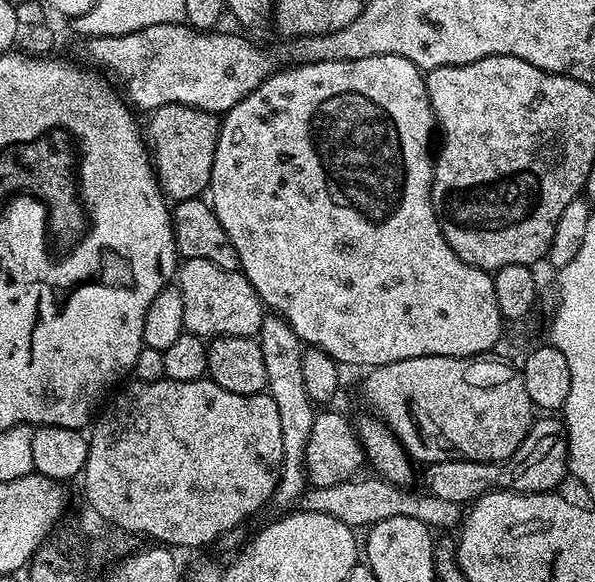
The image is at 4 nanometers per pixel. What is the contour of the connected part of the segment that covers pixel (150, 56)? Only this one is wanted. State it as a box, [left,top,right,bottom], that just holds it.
[85,22,280,116]

